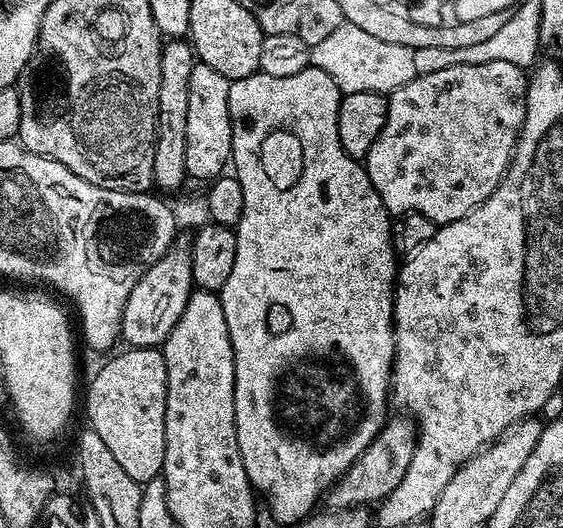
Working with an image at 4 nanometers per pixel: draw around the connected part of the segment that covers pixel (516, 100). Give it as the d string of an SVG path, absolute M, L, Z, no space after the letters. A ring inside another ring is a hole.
M509 61L455 64L428 75L416 74L405 85L390 92L385 129L373 141L365 166L373 189L392 216L421 213L436 225L452 223L481 205L507 174L527 112L527 80L524 68Z

